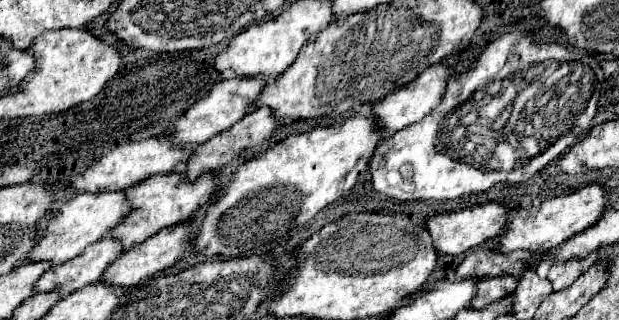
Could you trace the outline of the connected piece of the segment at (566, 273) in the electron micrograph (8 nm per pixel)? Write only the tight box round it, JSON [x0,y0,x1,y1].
[547,253,597,291]

